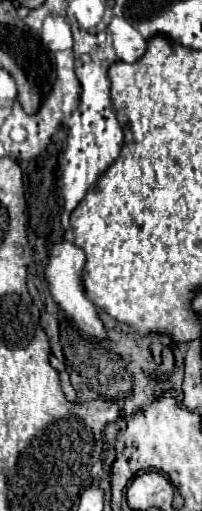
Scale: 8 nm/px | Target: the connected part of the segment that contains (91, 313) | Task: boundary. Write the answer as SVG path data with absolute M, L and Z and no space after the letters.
M62 241L60 245L52 245L50 247L50 259L48 259L48 265L46 265L46 279L50 283L50 291L52 291L54 301L66 311L66 315L82 331L86 331L86 333L90 333L90 335L94 335L98 339L104 339L106 337L104 325L102 325L102 321L98 317L98 311L96 311L94 303L86 297L84 287L82 287L82 267L84 267L84 261L86 261L86 255L76 245L72 245L68 241Z

